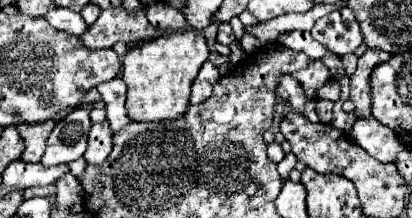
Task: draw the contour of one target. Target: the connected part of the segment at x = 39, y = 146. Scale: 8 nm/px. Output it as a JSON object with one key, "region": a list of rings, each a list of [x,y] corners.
{"region":[[[57,115],[51,121],[39,123],[39,125],[17,125],[17,131],[21,135],[21,139],[25,141],[25,151],[21,155],[21,161],[41,161],[41,155],[45,153],[45,141],[53,129],[53,125],[61,119],[61,115]]]}

